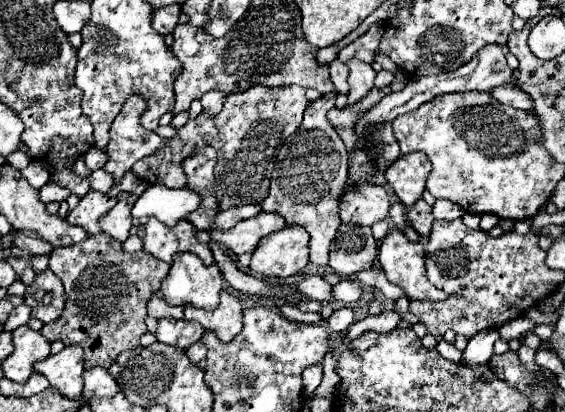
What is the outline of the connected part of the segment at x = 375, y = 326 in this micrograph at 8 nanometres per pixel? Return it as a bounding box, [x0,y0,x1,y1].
[345,310,401,340]

